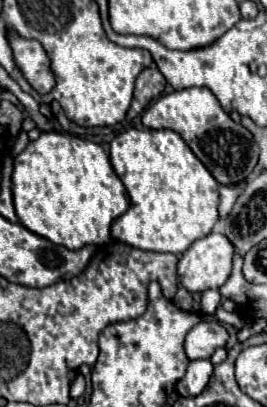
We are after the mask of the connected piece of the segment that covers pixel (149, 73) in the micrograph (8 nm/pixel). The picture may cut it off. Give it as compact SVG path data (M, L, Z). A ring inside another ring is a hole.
M155 65L147 67L145 71L139 73L139 77L135 81L135 93L133 93L131 107L137 113L141 113L153 99L157 99L163 93L165 85L167 85L167 81L161 75L161 71Z

